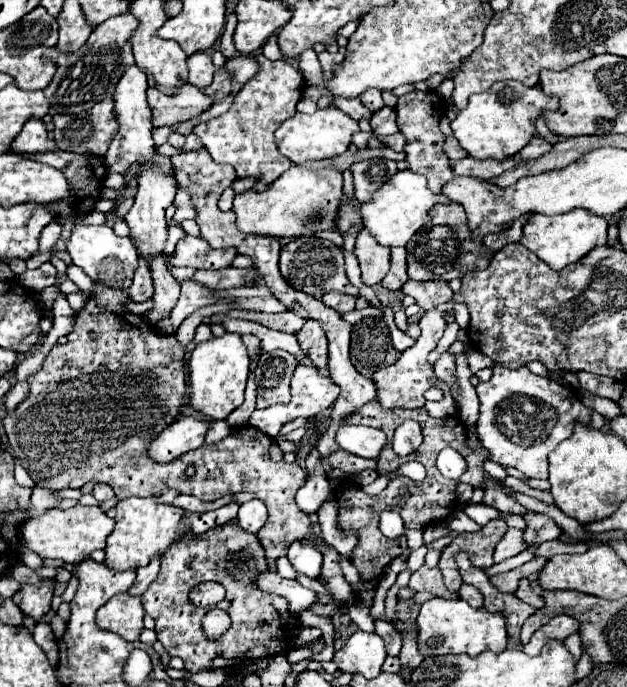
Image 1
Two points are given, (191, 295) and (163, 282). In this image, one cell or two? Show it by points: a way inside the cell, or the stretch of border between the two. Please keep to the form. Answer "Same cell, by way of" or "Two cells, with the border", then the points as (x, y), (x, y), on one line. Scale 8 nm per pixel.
Two cells, with the border (155, 327), (157, 326), (158, 322), (168, 318), (170, 316), (170, 312), (176, 307), (176, 304), (178, 303), (181, 294), (181, 283)

